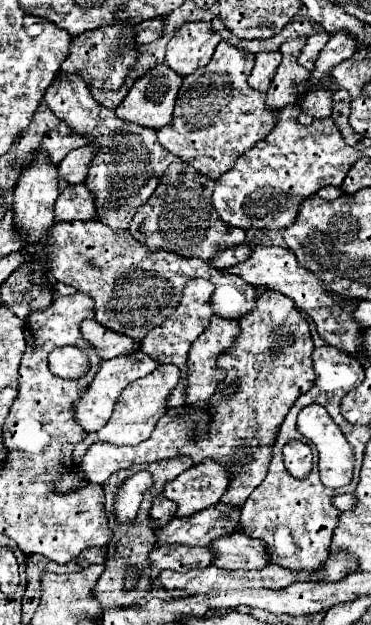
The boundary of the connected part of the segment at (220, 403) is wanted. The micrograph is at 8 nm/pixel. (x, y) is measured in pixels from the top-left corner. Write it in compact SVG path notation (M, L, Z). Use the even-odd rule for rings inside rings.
M270 289L262 291L252 313L242 317L238 323L240 335L234 339L234 345L218 357L218 367L226 373L226 381L218 385L214 397L210 397L210 401L202 401L202 405L182 405L182 409L170 409L158 421L152 437L134 447L94 443L80 463L80 469L86 473L90 483L104 483L114 471L126 469L132 463L154 463L182 455L190 457L194 465L214 459L230 473L228 489L220 501L234 507L244 505L248 495L268 473L272 447L278 437L278 425L282 425L294 401L314 385L310 357L314 351L314 341L308 321L296 309L294 301L286 301L284 295ZM228 387L234 391L226 393Z

